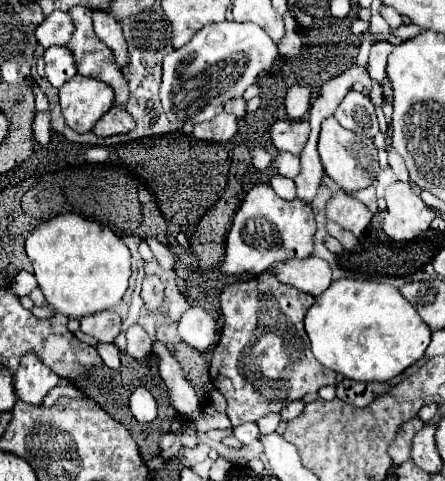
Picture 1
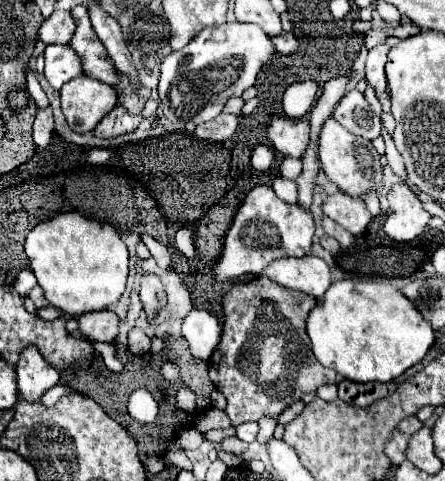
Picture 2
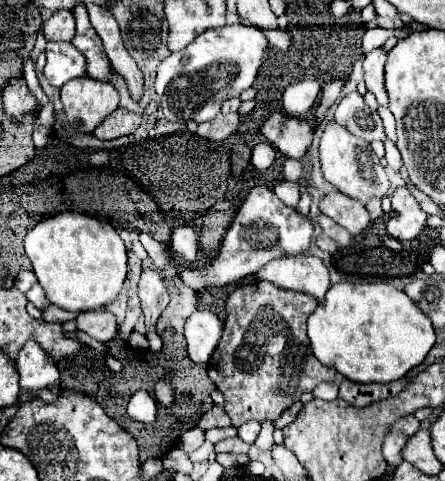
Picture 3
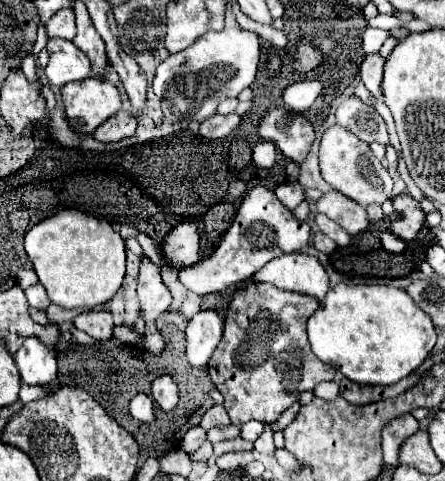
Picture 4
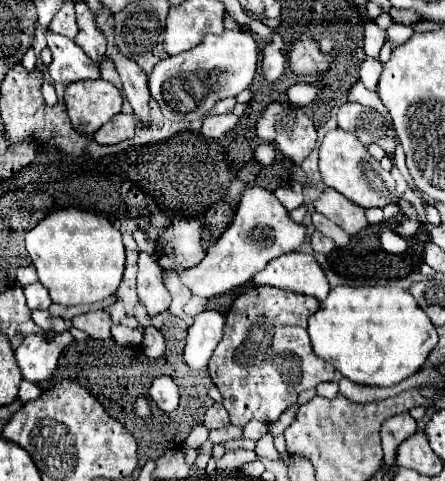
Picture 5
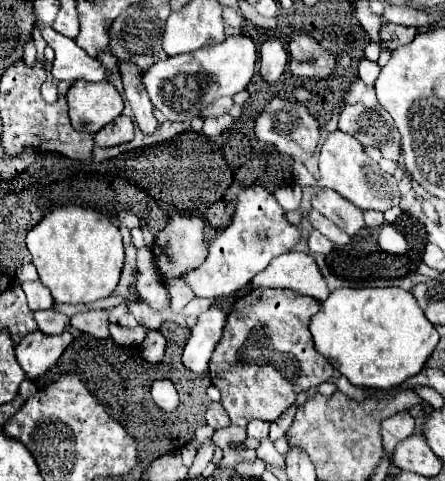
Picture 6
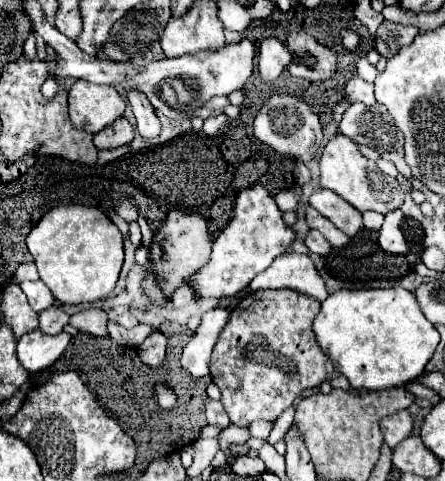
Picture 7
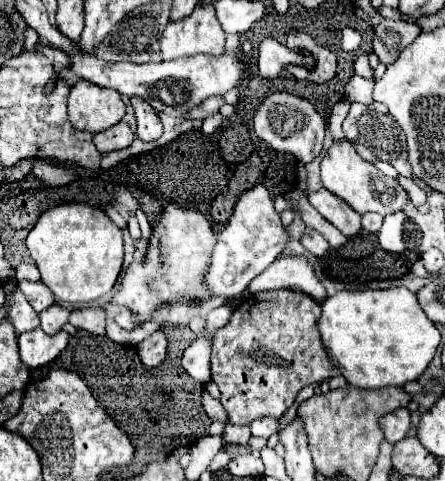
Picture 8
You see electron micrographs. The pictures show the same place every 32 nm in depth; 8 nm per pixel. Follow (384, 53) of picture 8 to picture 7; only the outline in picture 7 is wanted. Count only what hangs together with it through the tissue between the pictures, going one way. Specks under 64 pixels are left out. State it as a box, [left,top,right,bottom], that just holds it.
[376,22,418,58]

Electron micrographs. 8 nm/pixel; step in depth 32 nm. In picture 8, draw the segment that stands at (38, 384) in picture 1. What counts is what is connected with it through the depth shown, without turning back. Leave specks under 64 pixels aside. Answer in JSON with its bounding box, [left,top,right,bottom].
[18,328,68,370]

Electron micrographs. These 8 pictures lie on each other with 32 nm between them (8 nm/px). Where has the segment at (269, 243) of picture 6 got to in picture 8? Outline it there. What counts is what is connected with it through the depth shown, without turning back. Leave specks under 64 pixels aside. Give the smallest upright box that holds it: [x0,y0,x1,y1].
[204,184,288,296]

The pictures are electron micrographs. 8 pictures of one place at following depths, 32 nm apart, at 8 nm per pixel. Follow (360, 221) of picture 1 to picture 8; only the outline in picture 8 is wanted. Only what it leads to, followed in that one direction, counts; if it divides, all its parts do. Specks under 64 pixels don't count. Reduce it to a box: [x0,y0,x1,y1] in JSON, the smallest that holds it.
[308,188,362,236]

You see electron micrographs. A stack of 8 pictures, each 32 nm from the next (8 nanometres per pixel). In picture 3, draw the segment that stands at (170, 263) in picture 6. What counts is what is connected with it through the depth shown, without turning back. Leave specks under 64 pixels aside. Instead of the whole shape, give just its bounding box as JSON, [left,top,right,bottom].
[170,226,198,262]

